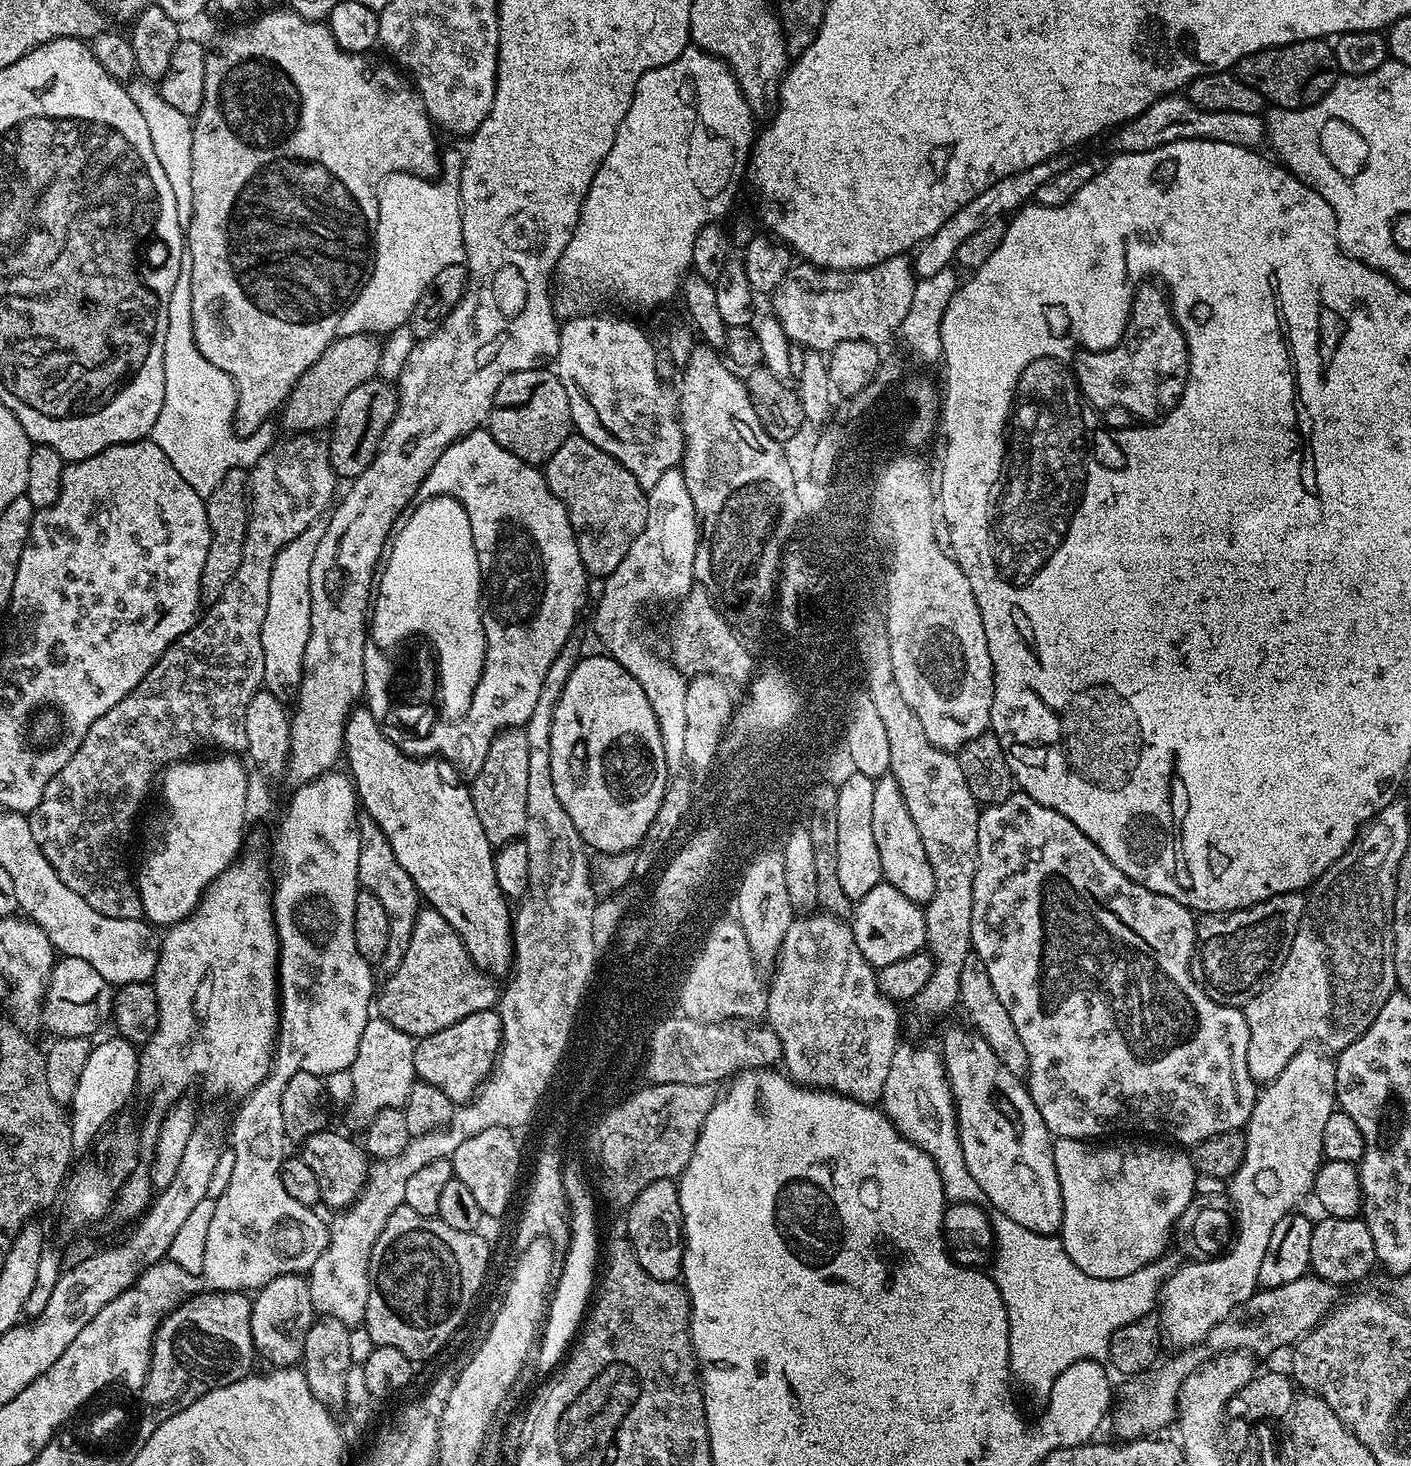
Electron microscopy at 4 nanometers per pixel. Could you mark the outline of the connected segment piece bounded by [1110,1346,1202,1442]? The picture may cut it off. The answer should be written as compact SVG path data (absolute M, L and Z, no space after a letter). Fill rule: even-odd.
M1196 1346L1189 1347L1187 1350L1176 1354L1180 1356L1174 1357L1173 1360L1166 1361L1164 1365L1161 1363L1155 1370L1123 1381L1125 1383L1124 1389L1121 1392L1119 1389L1118 1399L1115 1401L1114 1411L1110 1416L1110 1424L1112 1420L1112 1428L1116 1431L1117 1437L1115 1439L1117 1441L1139 1440L1151 1437L1153 1434L1163 1433L1160 1431L1171 1420L1173 1423L1177 1419L1180 1384L1183 1383L1184 1378L1189 1376L1193 1370L1200 1367L1202 1363L1200 1350Z

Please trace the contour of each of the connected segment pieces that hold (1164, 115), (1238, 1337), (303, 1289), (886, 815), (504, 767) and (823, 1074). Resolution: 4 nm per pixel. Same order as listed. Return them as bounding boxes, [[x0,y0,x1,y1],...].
[[1112,95,1266,152],[1206,1274,1338,1357],[250,1274,313,1369],[874,774,934,906],[470,728,529,846],[766,914,901,1105]]

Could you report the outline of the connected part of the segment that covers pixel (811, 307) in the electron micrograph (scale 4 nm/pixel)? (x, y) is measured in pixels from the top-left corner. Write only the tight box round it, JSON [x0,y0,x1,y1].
[770,255,917,354]

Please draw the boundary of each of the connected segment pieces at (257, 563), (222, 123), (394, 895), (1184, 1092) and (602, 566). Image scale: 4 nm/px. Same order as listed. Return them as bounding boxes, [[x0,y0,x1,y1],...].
[[28,434,338,919],[186,6,441,436],[358,814,422,972],[972,790,1258,1146],[542,434,648,578]]

